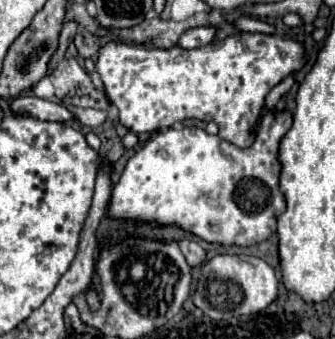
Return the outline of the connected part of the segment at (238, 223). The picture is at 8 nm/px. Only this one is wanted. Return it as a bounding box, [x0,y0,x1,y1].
[109,111,291,245]

